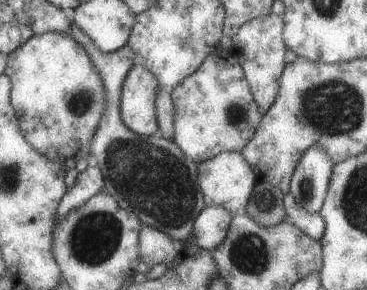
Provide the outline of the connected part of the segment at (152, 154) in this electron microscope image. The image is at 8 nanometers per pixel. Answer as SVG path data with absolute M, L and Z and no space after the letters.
M73 21L70 34L90 53L106 85L108 106L92 145L93 163L99 165L106 177L104 191L108 191L123 209L135 213L145 226L160 229L183 243L193 242L196 221L200 213L208 207L199 185L198 163L176 141L157 135L143 137L123 121L122 91L126 77L137 64L135 50L131 44L127 44L117 51L104 52Z

